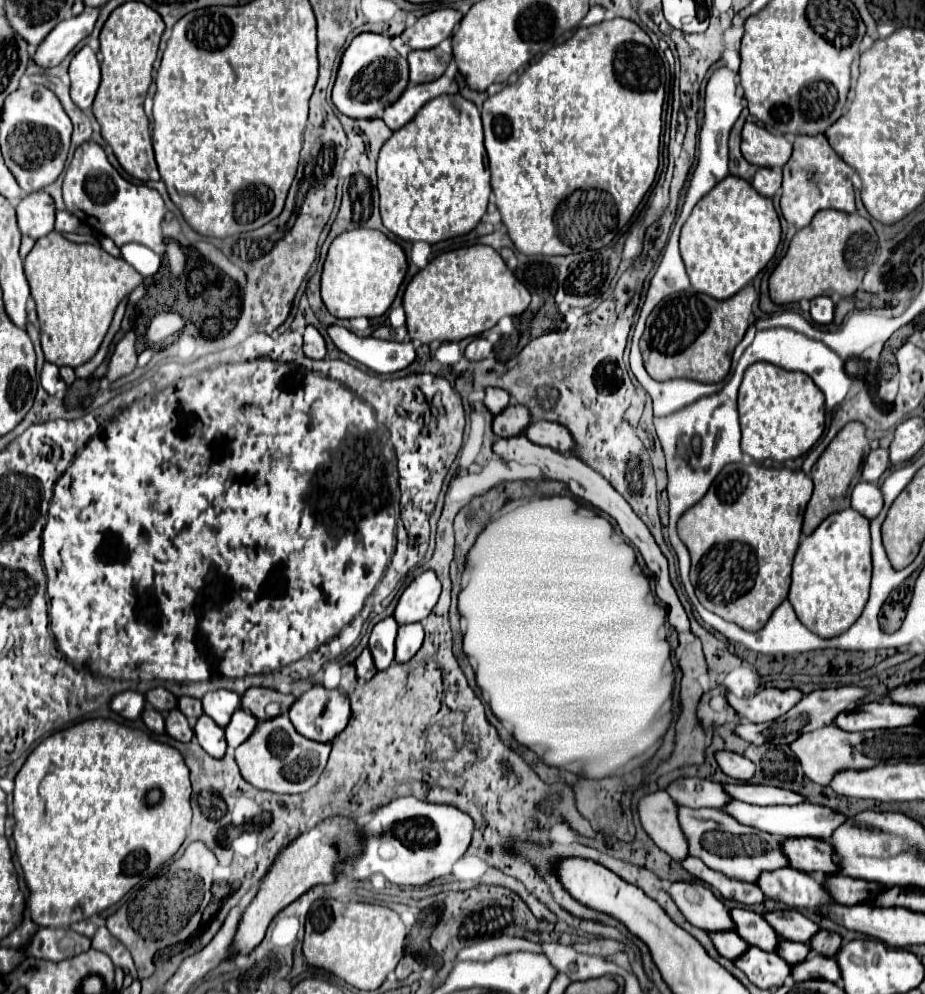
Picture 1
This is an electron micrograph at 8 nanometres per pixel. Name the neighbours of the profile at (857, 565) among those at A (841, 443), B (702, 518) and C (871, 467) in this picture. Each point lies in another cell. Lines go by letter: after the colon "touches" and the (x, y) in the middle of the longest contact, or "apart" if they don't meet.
A: touches (824, 520)
B: touches (796, 550)
C: apart

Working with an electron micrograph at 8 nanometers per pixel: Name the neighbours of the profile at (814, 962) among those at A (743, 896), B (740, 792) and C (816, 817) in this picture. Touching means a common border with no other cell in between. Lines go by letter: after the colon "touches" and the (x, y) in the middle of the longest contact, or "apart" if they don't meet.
A: apart
B: apart
C: apart

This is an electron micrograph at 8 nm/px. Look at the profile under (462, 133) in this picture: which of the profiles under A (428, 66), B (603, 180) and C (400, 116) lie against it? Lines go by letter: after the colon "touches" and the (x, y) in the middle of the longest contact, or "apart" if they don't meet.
A: apart
B: touches (486, 154)
C: touches (422, 106)

